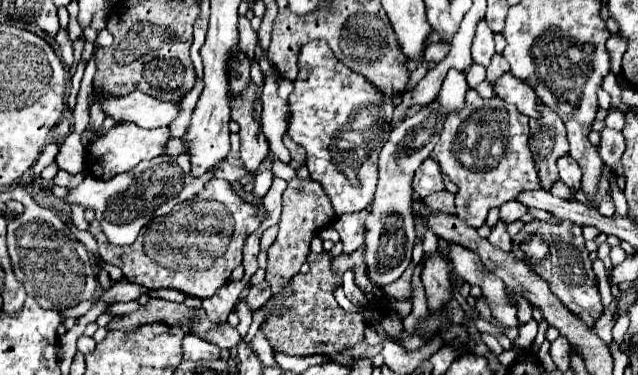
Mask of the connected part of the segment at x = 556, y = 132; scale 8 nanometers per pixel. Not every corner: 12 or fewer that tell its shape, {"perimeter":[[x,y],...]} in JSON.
{"perimeter":[[539,104],[531,154],[545,192],[559,180],[557,160],[569,152],[563,120]]}

